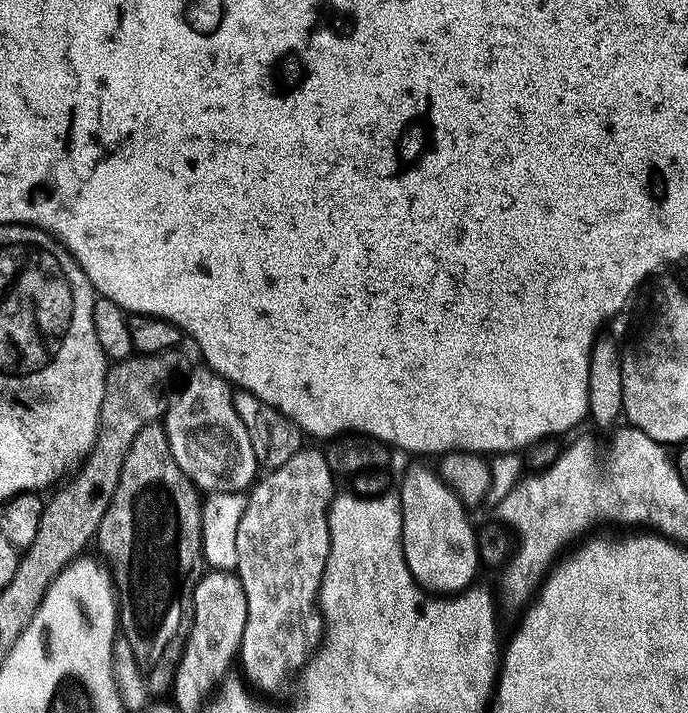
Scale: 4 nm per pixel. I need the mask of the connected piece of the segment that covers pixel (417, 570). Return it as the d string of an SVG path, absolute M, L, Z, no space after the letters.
M416 462L405 474L404 485L398 488L404 519L405 558L421 588L441 597L451 597L477 583L476 571L482 568L478 532L468 521L469 509L446 486L439 471L424 464L427 463Z

